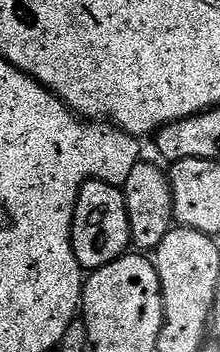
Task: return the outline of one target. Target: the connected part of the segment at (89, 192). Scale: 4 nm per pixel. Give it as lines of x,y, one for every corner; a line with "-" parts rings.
87,181
74,208
74,226
70,238
83,270
99,269
123,256
132,245
125,192
117,185
109,185
107,181

